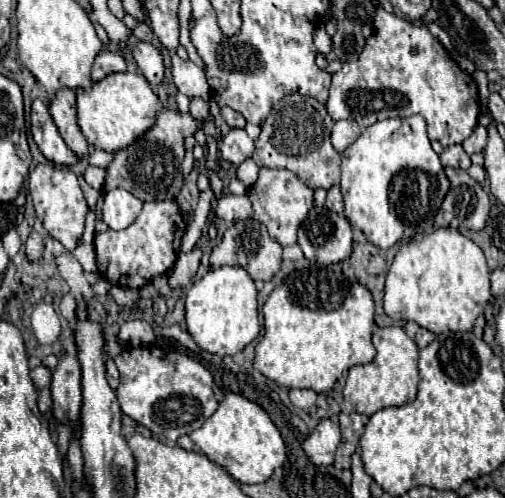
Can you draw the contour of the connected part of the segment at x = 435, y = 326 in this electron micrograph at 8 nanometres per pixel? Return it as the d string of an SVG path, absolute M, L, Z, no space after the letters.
M437 228L435 232L423 236L423 240L411 240L399 248L387 272L383 310L393 320L413 320L433 334L467 332L473 328L475 318L483 314L489 298L489 268L481 248L457 230Z

